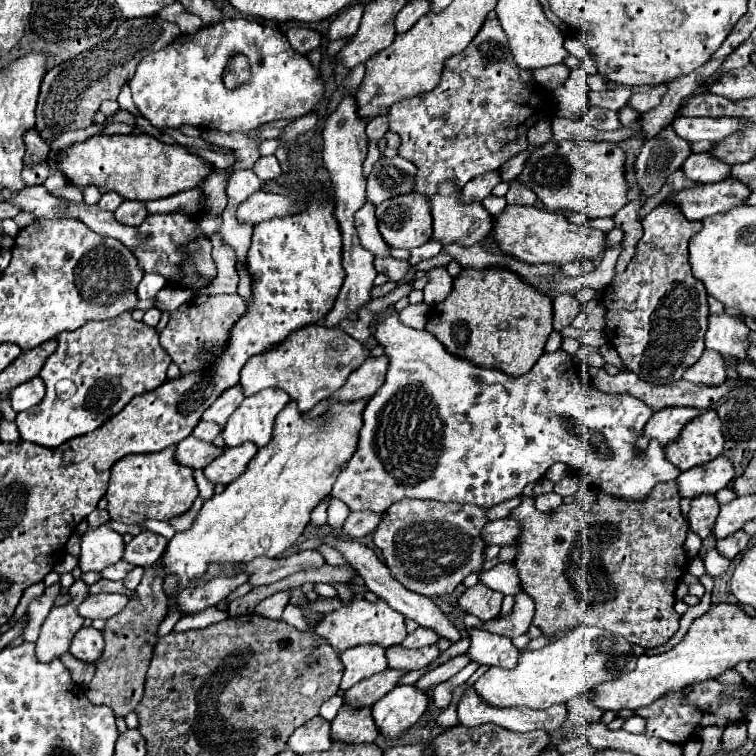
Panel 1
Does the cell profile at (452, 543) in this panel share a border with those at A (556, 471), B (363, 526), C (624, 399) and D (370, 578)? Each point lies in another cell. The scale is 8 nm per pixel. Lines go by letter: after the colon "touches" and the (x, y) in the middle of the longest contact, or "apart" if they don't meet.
A: apart
B: touches (379, 522)
C: touches (436, 501)
D: touches (403, 585)

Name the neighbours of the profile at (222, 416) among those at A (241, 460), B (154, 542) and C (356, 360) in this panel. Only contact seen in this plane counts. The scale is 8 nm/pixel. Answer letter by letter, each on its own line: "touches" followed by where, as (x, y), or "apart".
A: apart
B: apart
C: touches (242, 389)

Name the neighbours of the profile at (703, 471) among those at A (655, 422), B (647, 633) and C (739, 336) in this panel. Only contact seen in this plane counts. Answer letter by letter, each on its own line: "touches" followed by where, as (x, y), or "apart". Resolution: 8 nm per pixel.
A: apart
B: touches (677, 489)
C: apart

